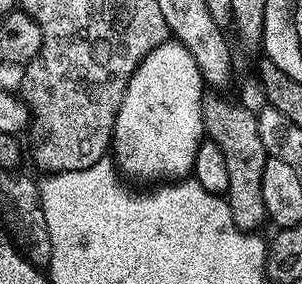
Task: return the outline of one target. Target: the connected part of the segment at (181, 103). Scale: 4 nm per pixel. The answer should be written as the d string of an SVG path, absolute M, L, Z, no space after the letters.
M168 39L162 41L157 47L153 47L149 55L141 59L137 71L133 71L125 87L121 107L117 111L110 152L113 154L113 160L120 174L132 182L163 183L168 179L186 178L197 159L197 147L205 139L201 115L204 96L203 77L199 73L193 55L189 55L189 51L181 42Z

